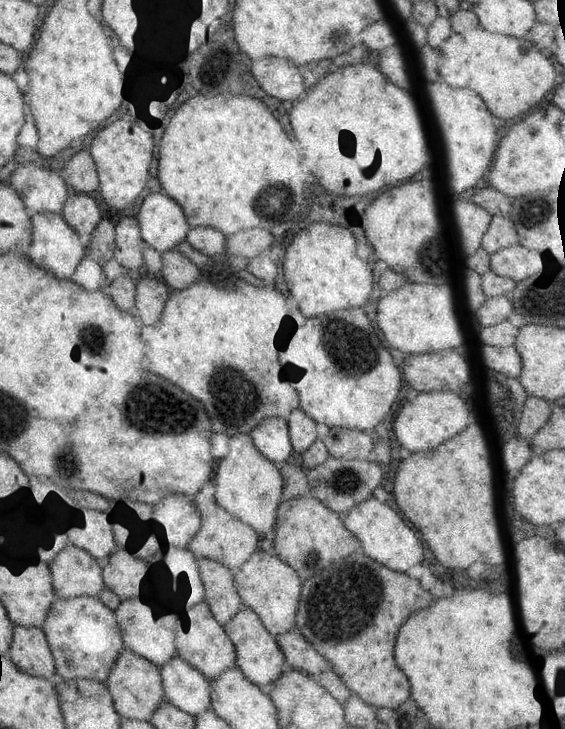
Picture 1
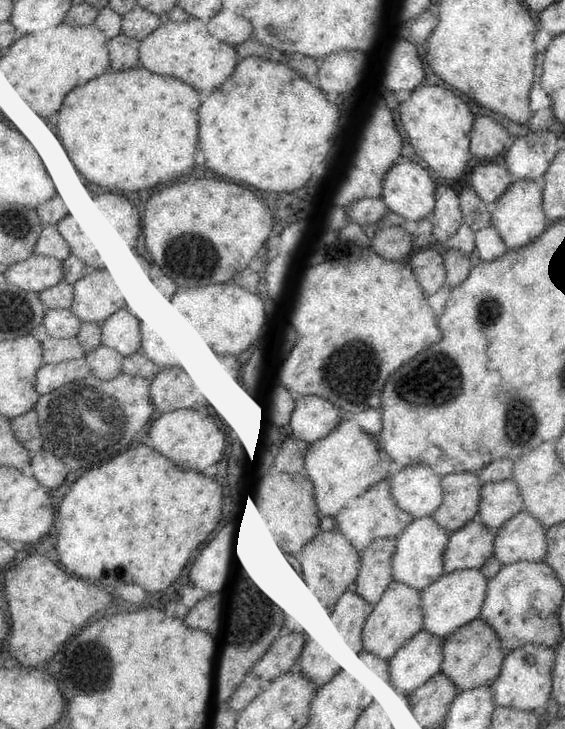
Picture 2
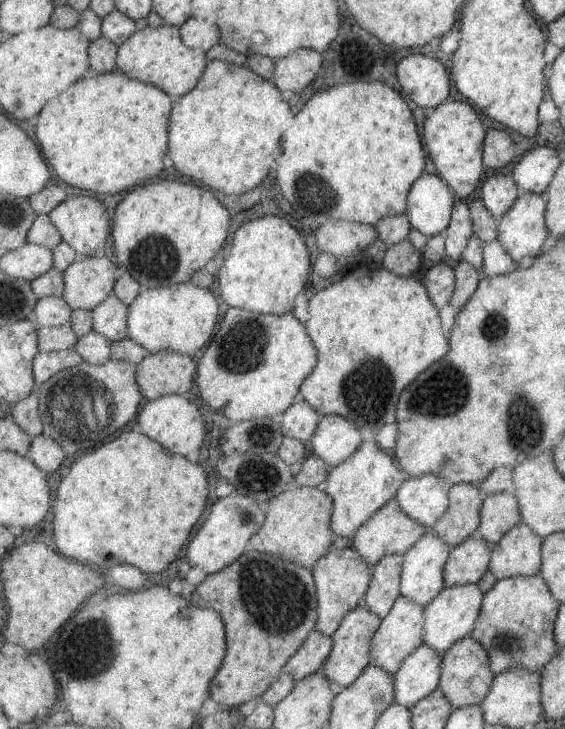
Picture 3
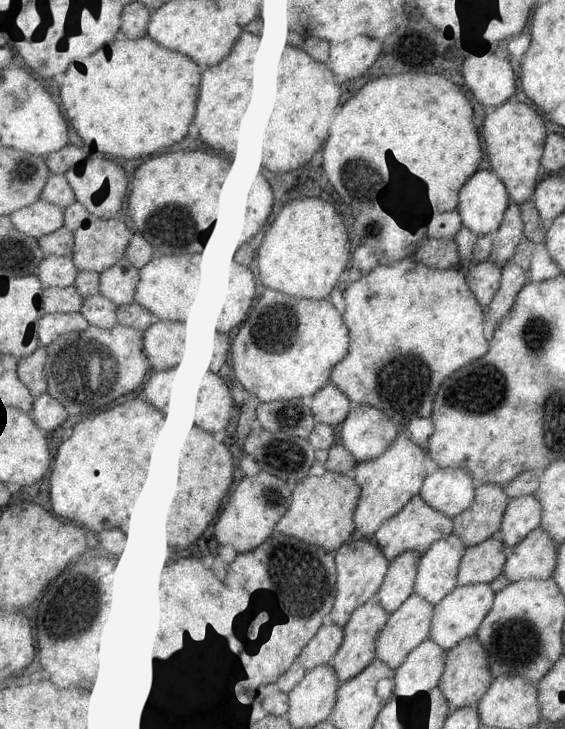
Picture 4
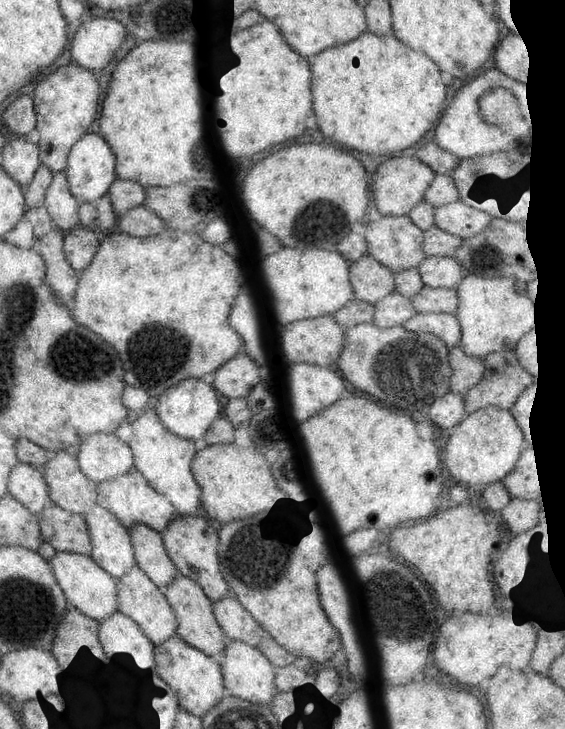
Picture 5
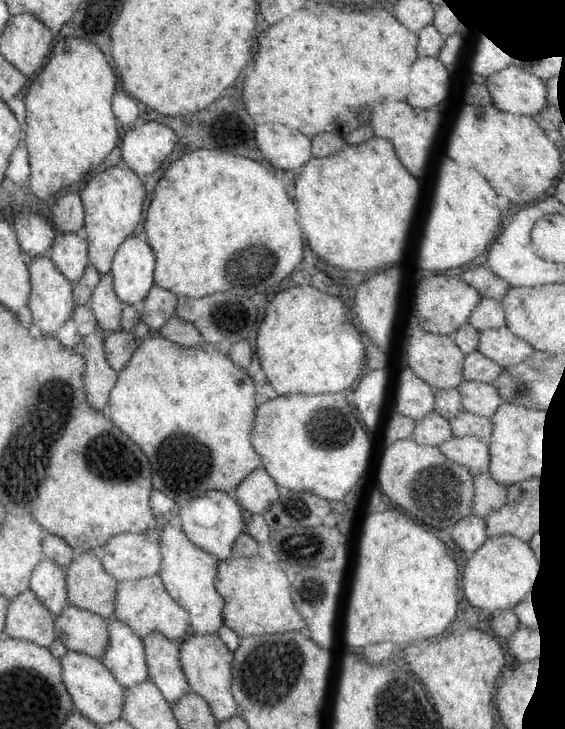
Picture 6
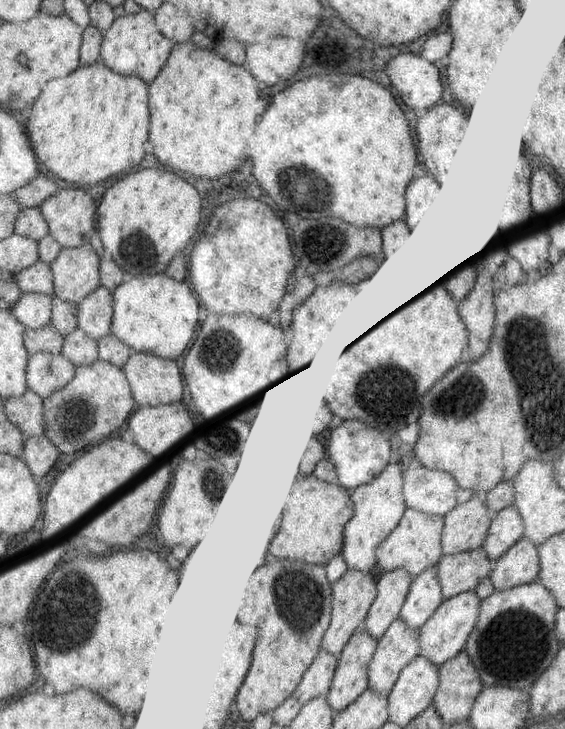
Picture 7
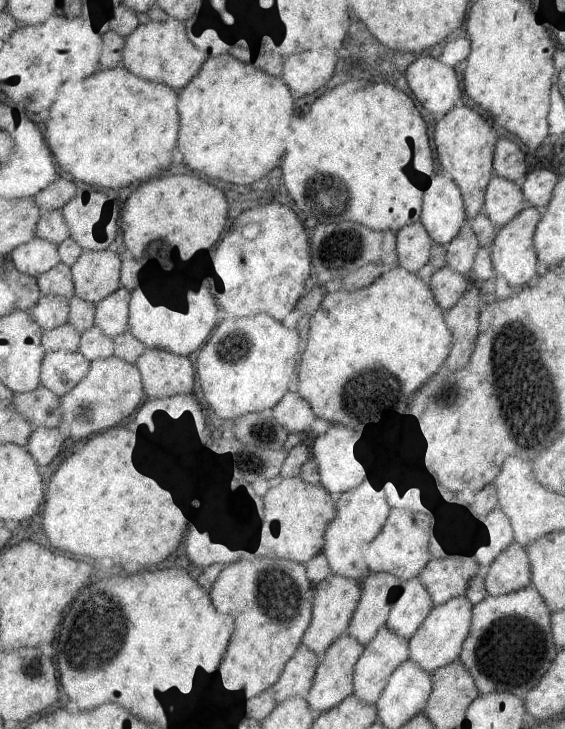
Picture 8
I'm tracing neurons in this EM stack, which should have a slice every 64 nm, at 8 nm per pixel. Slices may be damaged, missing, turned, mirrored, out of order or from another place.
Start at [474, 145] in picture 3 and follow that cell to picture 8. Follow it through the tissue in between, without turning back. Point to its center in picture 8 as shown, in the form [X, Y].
[465, 143]

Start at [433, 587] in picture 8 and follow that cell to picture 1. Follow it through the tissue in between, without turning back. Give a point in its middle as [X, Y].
[126, 577]

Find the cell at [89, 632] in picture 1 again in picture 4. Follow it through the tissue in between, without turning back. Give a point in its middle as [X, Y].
[523, 633]

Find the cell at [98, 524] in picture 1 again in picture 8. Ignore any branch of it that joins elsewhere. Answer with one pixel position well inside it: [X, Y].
[496, 532]

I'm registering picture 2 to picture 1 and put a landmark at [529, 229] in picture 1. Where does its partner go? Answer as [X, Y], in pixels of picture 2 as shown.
[20, 242]

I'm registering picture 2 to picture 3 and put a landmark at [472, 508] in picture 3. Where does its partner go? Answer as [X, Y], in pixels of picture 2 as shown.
[469, 498]

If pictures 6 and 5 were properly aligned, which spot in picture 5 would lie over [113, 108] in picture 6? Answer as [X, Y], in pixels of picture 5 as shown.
[58, 9]

